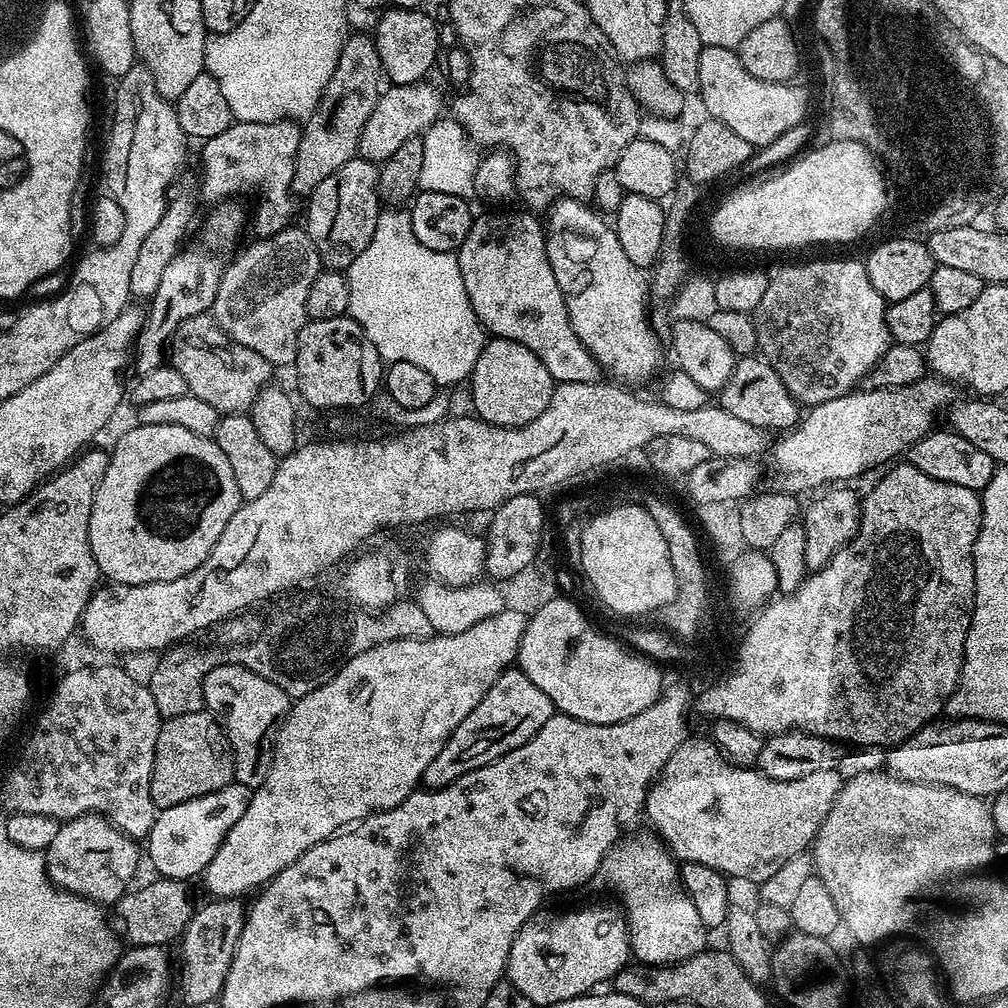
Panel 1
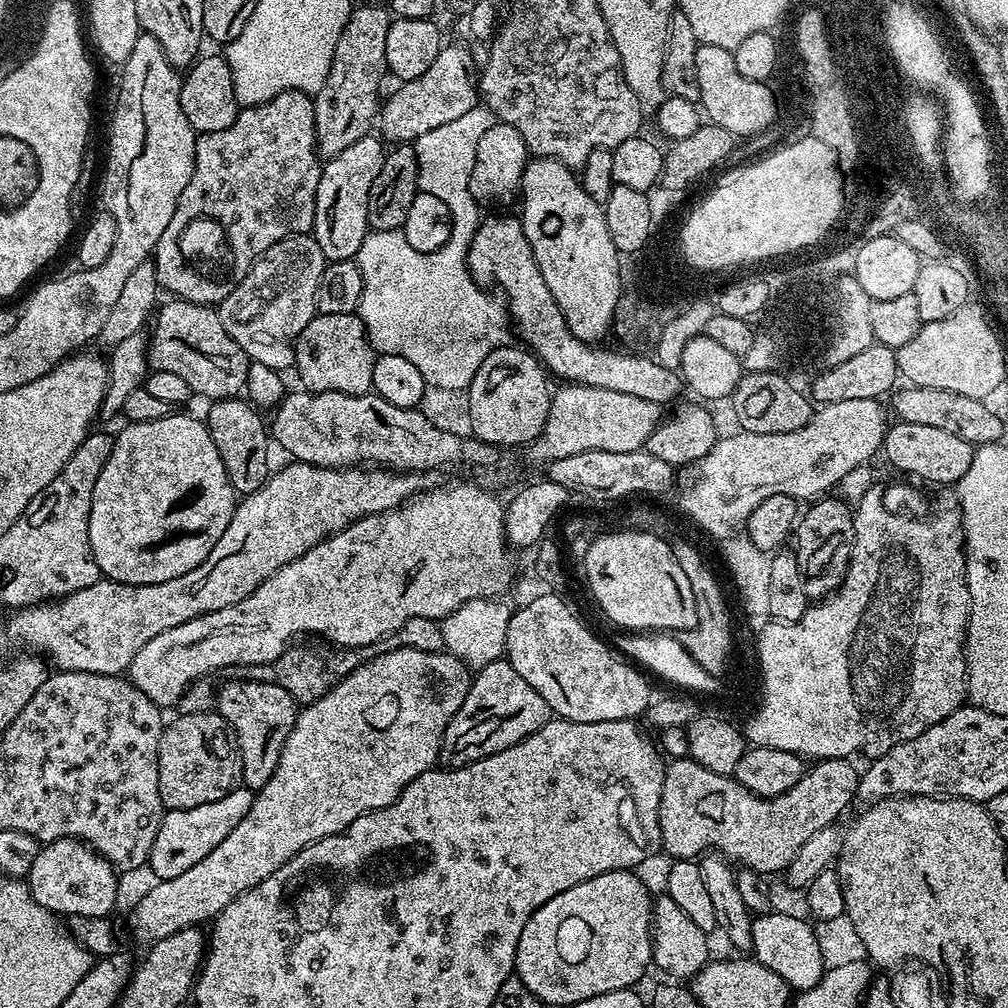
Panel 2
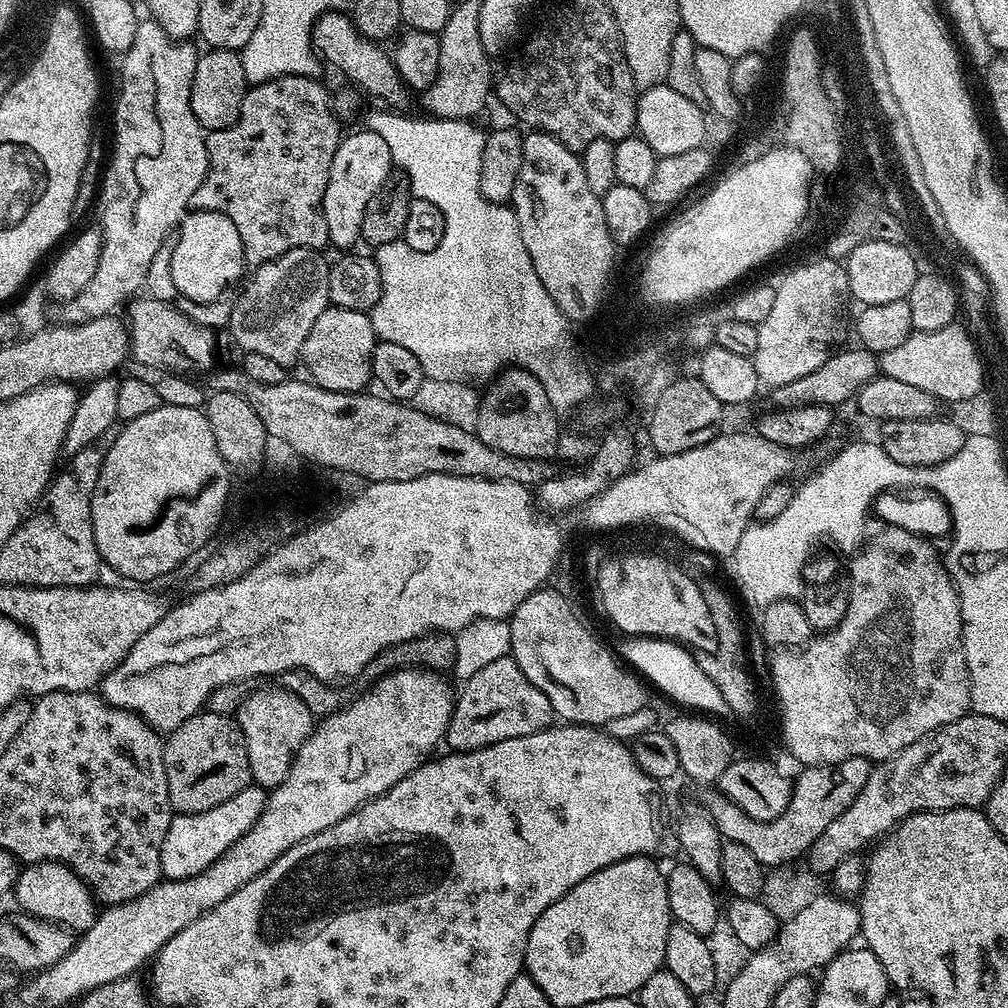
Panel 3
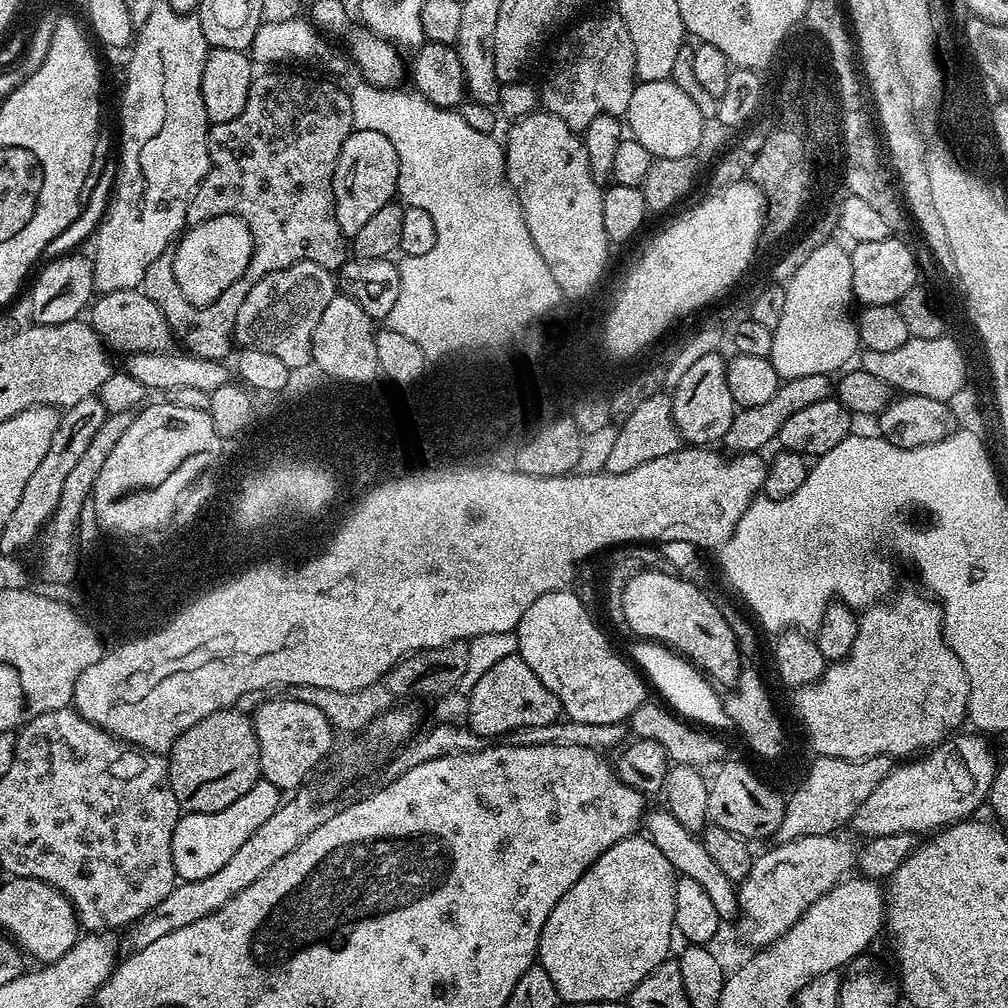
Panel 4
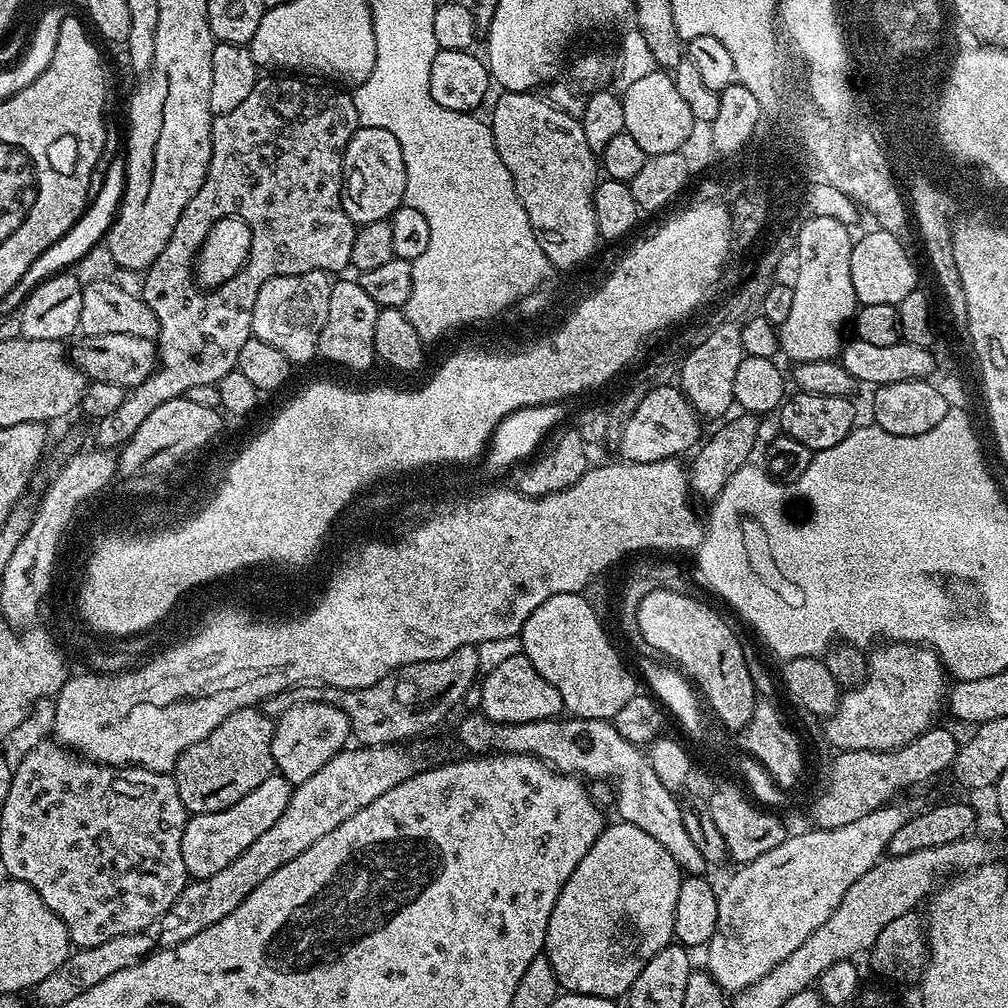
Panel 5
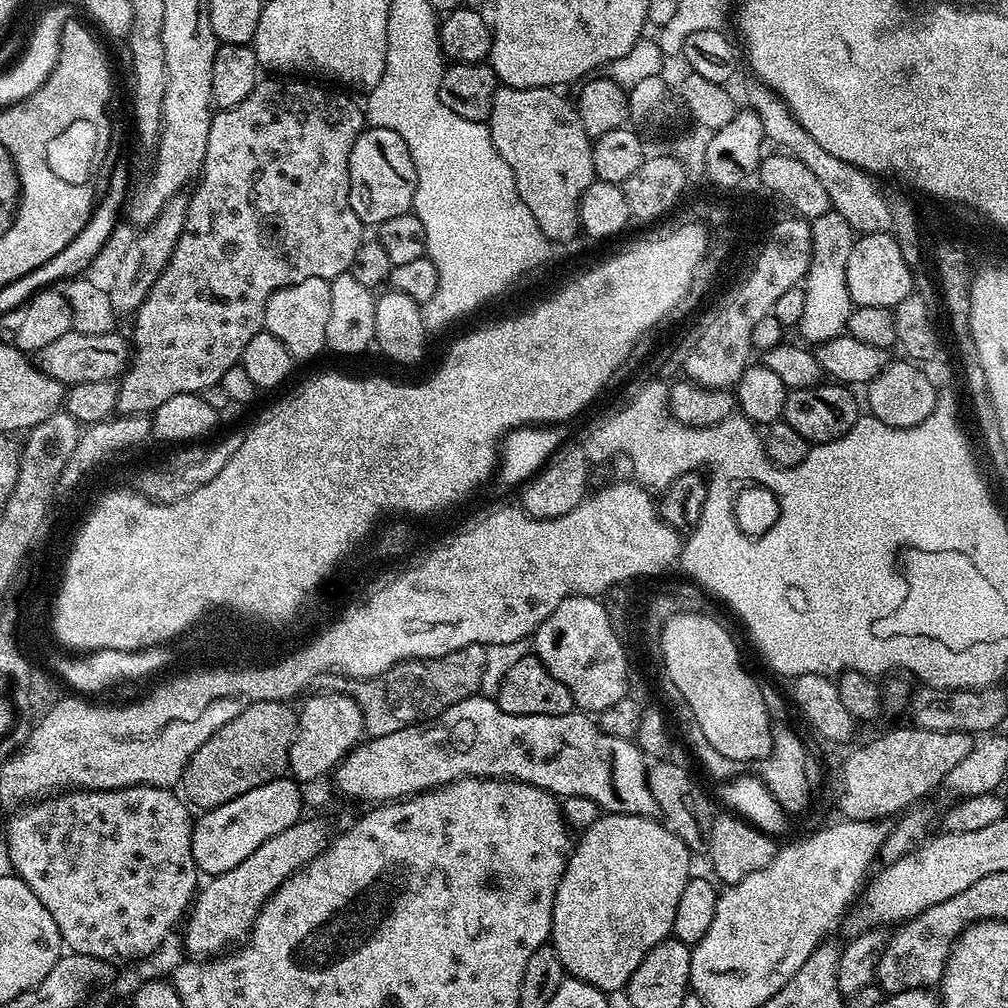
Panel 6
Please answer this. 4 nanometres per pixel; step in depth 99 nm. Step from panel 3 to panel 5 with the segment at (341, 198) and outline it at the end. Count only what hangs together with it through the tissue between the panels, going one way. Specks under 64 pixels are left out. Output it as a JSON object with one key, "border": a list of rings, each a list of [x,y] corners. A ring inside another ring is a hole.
{"border":[[[357,128],[344,151],[342,210],[357,226],[388,220],[404,204],[405,190],[406,162],[402,162],[398,138],[385,128]]]}

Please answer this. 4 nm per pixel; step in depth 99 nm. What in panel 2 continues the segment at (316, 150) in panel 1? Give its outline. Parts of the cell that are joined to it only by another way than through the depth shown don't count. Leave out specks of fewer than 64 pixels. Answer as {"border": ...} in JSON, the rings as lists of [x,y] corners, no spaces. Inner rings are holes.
{"border":[[[383,6],[353,7],[350,18],[339,35],[338,45],[334,50],[334,58],[331,59],[331,68],[327,74],[326,82],[322,89],[314,94],[315,106],[315,138],[316,149],[323,159],[329,160],[358,142],[359,138],[371,133],[373,122],[375,125],[380,110],[380,84],[387,75],[386,34],[392,21],[391,13]]]}

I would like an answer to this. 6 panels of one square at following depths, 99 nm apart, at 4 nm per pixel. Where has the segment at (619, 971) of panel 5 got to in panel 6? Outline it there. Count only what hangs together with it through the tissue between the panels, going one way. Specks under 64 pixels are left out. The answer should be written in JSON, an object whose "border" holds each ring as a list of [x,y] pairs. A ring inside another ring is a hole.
{"border":[[[625,812],[601,814],[579,836],[580,841],[577,844],[575,841],[571,849],[554,898],[550,943],[571,979],[613,994],[619,988],[620,991],[627,989],[628,980],[634,970],[638,970],[638,962],[642,962],[654,946],[672,936],[678,898],[682,898],[682,890],[686,890],[694,856],[667,824],[650,816],[628,816]]]}

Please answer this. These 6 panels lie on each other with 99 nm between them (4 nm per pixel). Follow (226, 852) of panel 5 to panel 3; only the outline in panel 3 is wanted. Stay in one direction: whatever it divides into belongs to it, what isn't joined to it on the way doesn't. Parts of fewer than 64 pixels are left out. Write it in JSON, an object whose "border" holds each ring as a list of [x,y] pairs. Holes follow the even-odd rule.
{"border":[[[253,782],[238,790],[234,798],[222,802],[222,806],[214,806],[214,810],[202,810],[202,814],[173,815],[160,851],[161,873],[169,880],[185,880],[206,870],[218,857],[226,854],[226,850],[230,850],[230,846],[234,846],[234,842],[238,842],[238,838],[242,838],[254,822],[258,822],[267,801],[268,792]]]}

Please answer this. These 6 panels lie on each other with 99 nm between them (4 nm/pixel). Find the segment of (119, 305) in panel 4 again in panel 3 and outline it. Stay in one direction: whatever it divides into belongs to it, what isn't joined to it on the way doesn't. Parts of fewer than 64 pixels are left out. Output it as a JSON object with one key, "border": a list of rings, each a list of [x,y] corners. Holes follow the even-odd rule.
{"border":[[[136,298],[131,301],[127,305],[128,308],[128,316],[126,315],[126,323],[128,326],[128,331],[130,333],[130,356],[134,361],[137,360],[140,364],[145,364],[148,368],[160,368],[156,370],[163,370],[168,374],[196,374],[192,372],[204,372],[203,374],[208,374],[213,371],[214,365],[212,365],[212,355],[216,352],[216,340],[212,337],[212,332],[208,328],[203,328],[200,324],[195,324],[194,321],[191,320],[190,317],[187,316],[184,312],[179,312],[175,307],[177,306],[175,303],[166,301],[166,300],[154,300],[151,298],[143,298],[144,300],[140,300],[141,298]]]}

